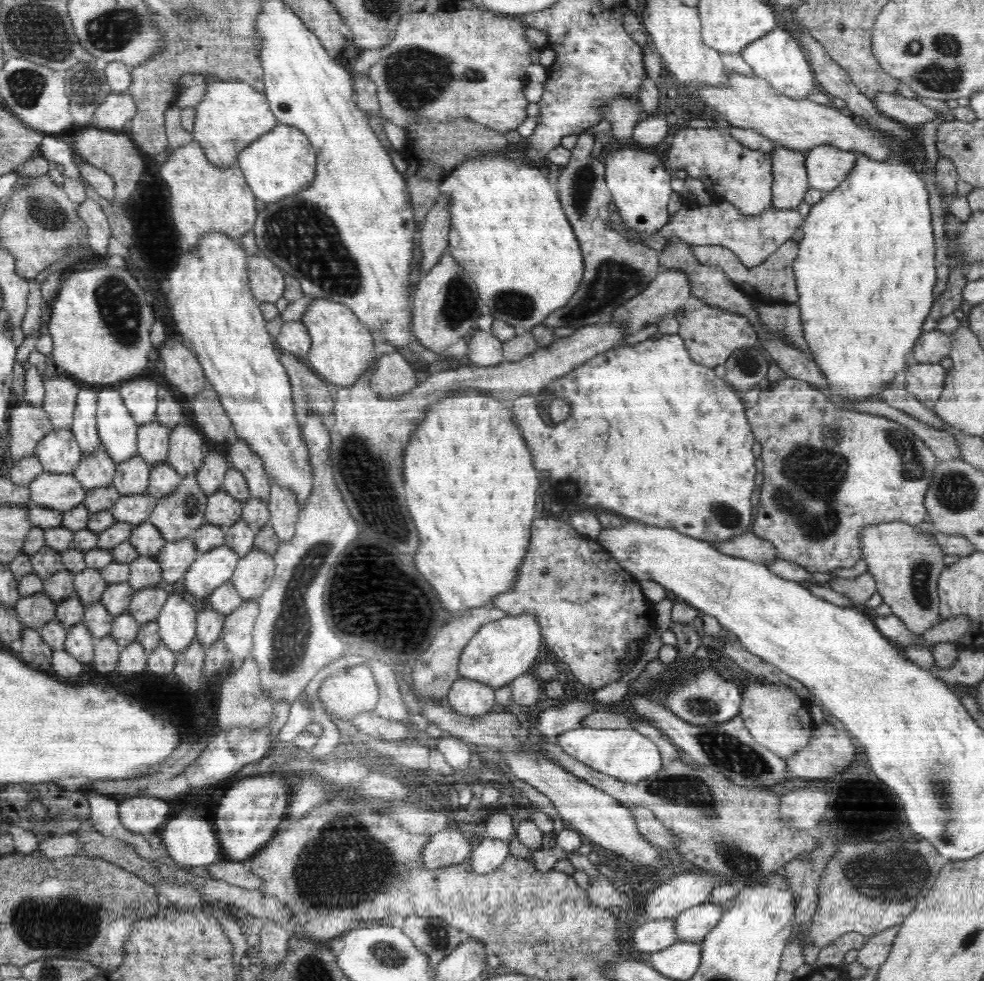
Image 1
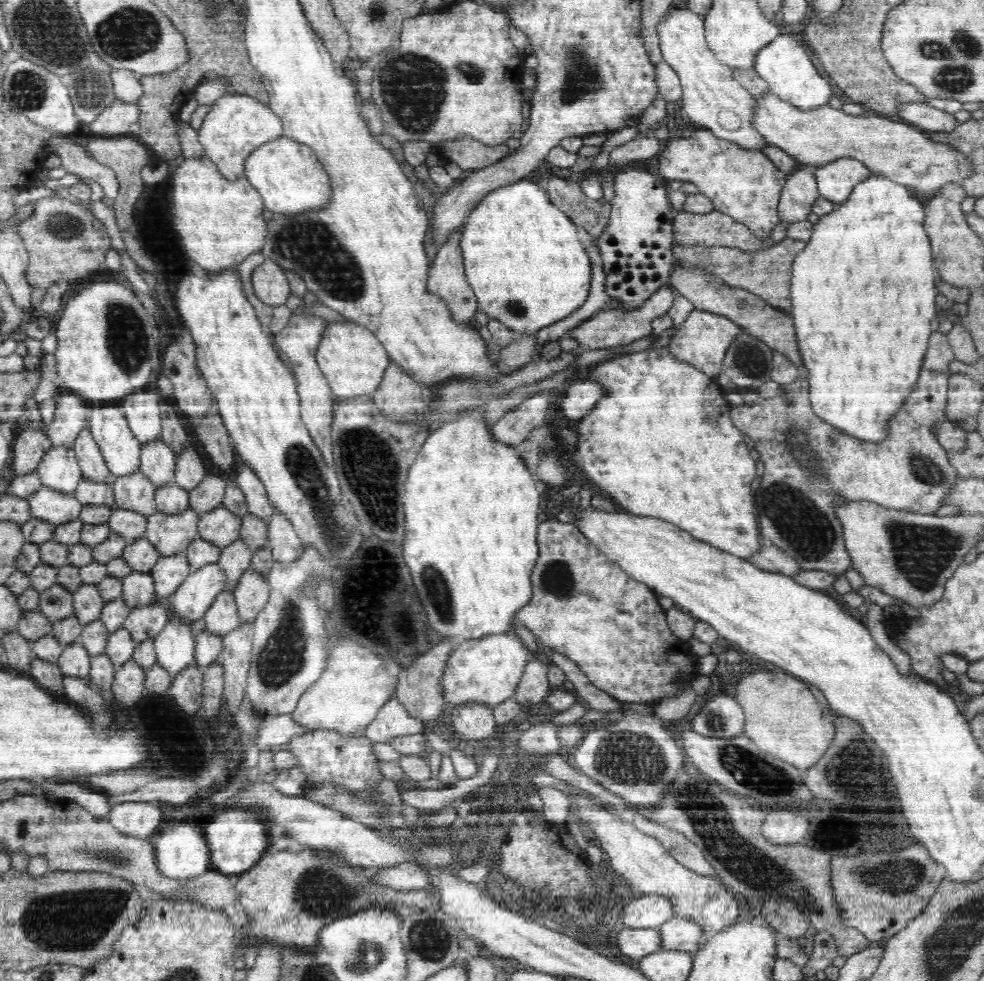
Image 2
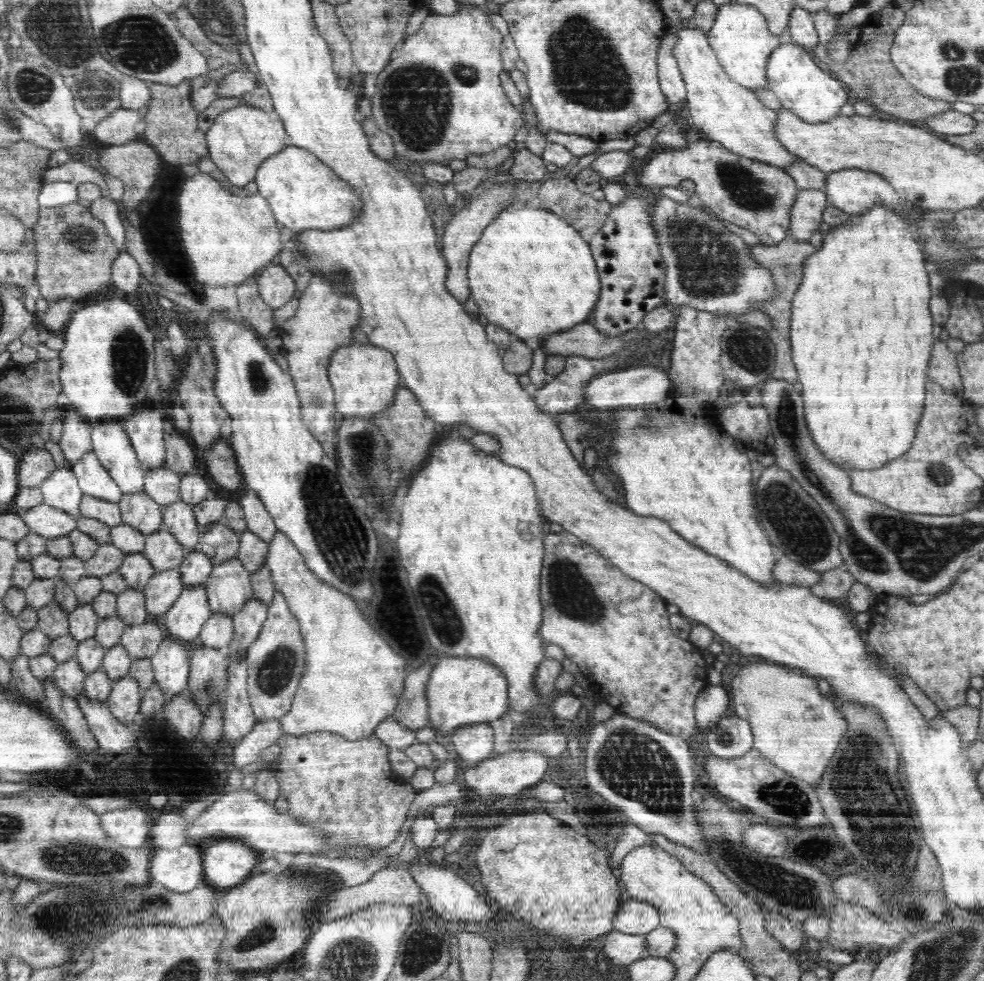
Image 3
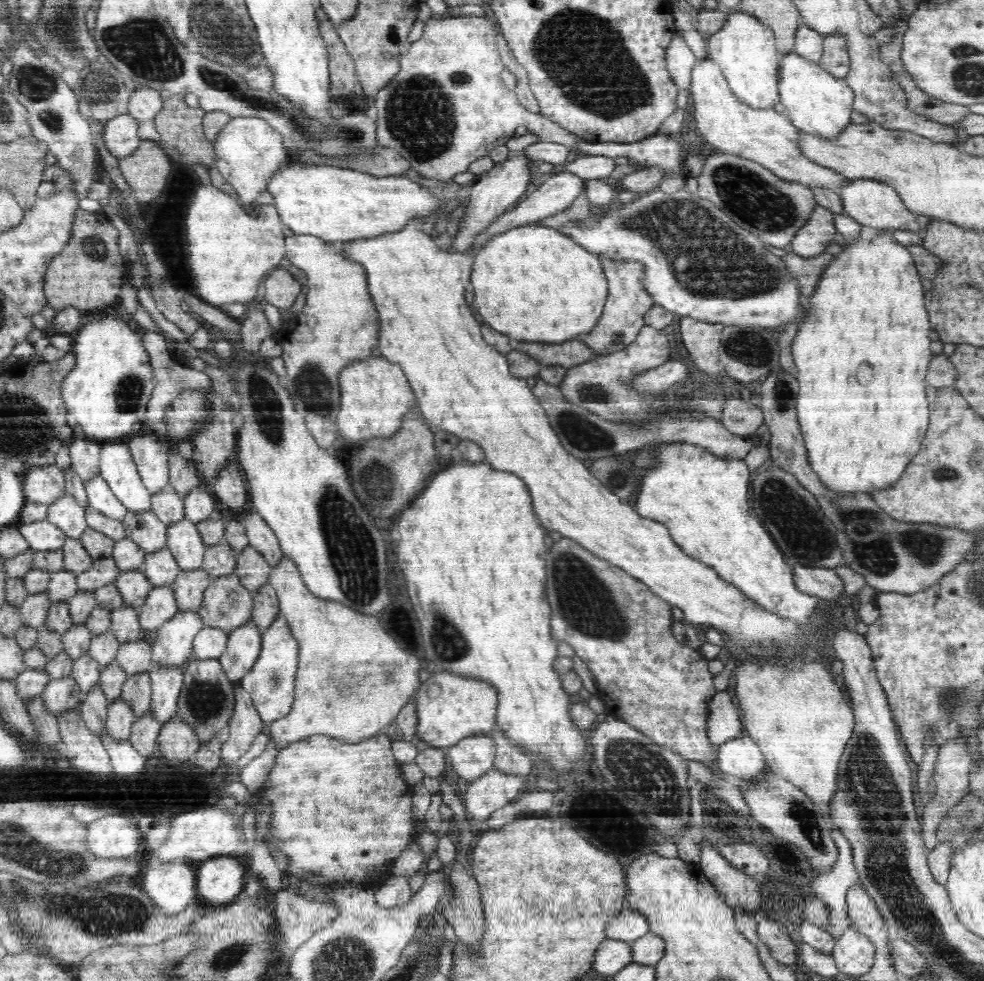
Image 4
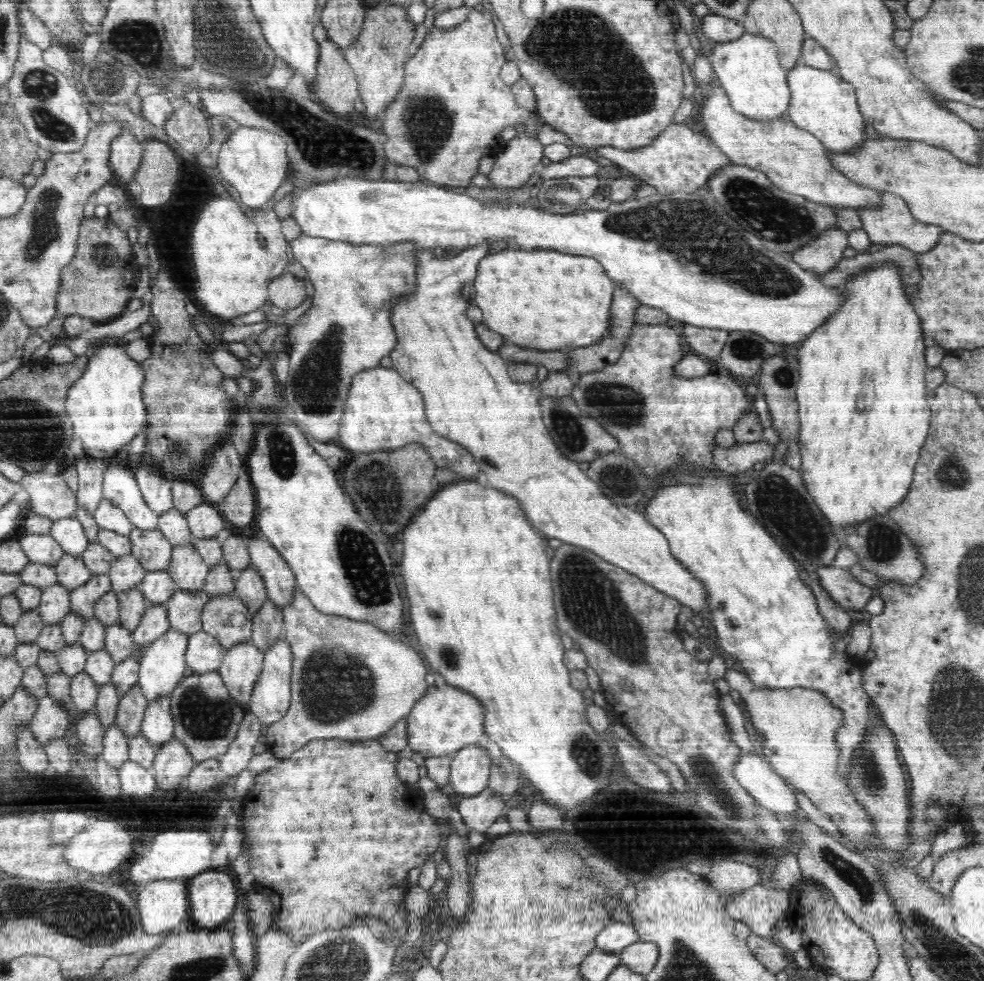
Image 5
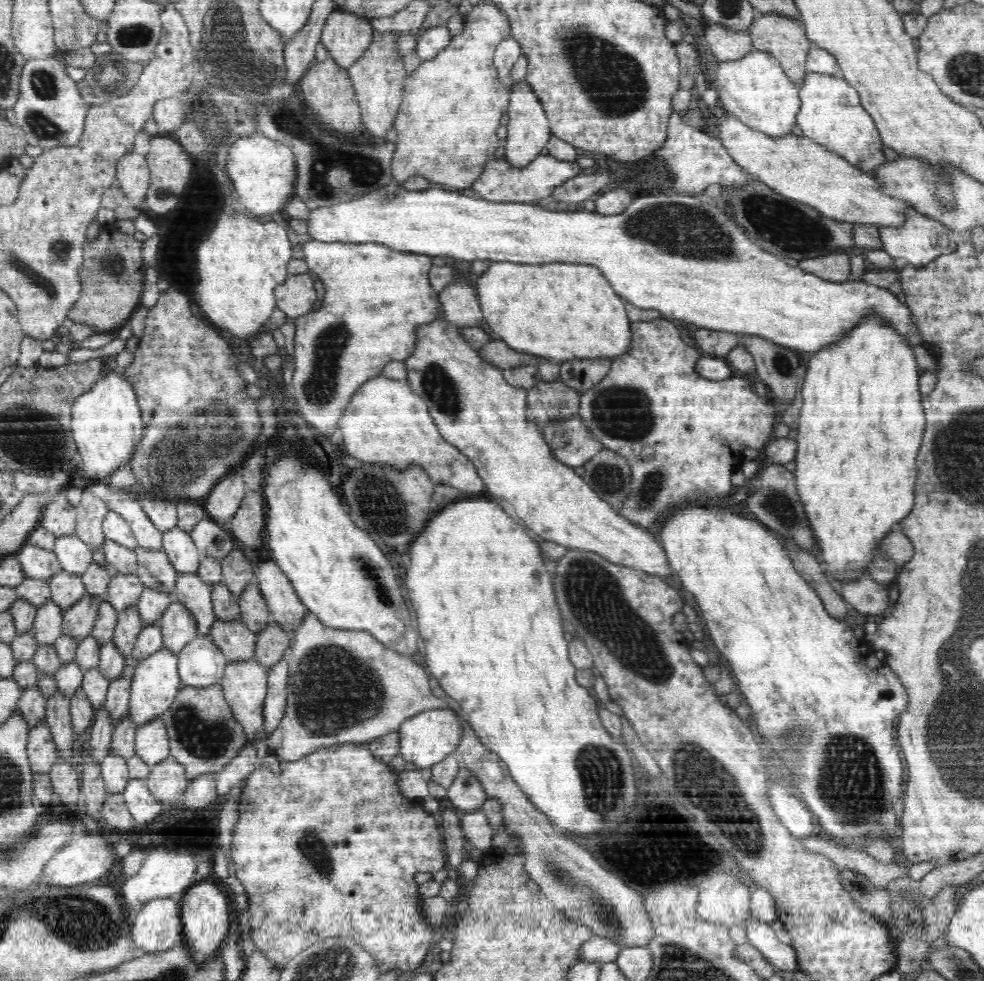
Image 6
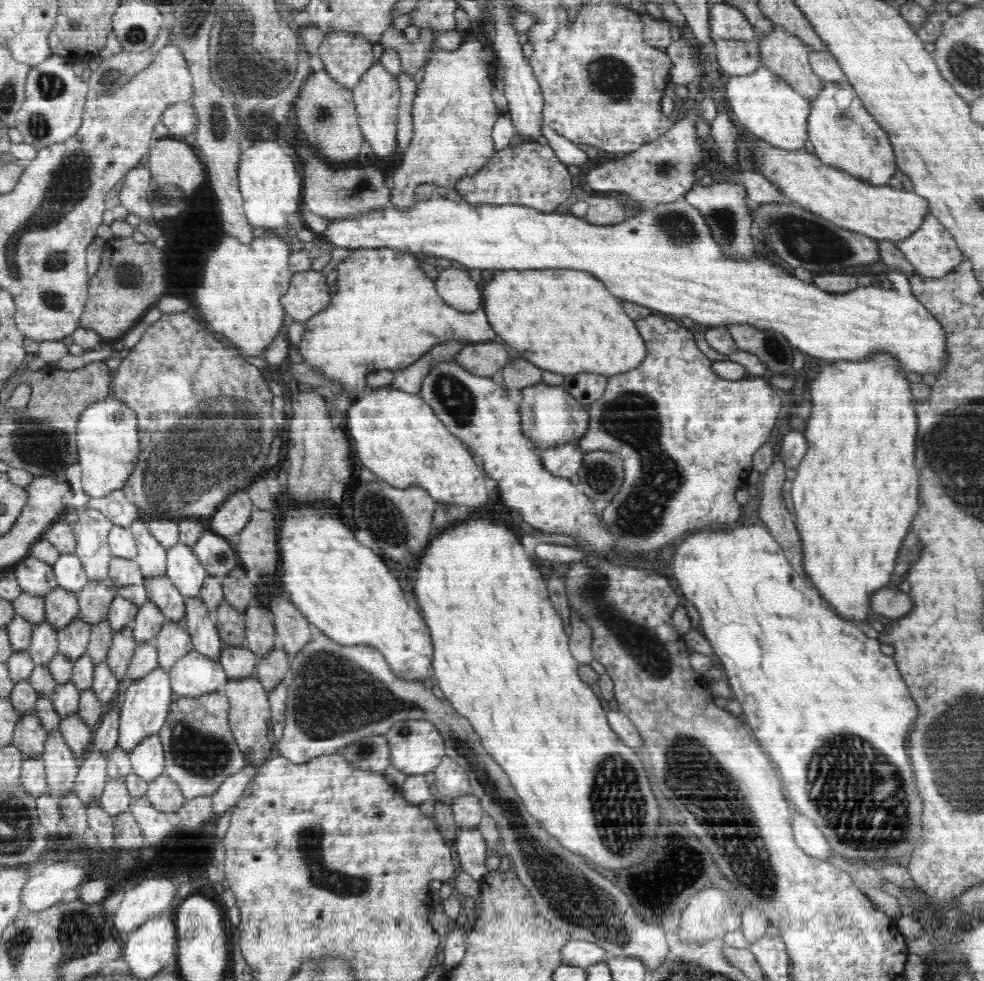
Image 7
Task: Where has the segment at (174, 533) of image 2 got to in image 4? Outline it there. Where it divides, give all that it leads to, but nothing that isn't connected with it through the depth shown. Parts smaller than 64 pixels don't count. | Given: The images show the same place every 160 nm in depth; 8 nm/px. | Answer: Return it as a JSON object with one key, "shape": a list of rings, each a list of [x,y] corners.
{"shape":[[[166,547],[153,555],[146,555],[142,573],[148,581],[156,586],[172,586],[174,579],[181,572],[181,567],[174,559],[173,553]]]}

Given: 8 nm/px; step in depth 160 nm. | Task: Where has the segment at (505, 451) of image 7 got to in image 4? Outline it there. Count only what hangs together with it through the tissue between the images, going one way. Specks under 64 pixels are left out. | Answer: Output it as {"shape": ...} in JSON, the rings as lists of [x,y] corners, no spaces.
{"shape":[[[572,172],[548,175],[548,179],[528,195],[526,200],[498,216],[498,220],[490,223],[482,234],[478,234],[467,252],[442,251],[434,243],[431,235],[418,228],[418,219],[414,219],[393,234],[343,243],[341,252],[350,260],[361,264],[367,272],[369,293],[382,326],[377,347],[381,350],[382,357],[399,365],[404,371],[413,388],[417,408],[420,408],[418,411],[422,412],[421,416],[425,422],[431,426],[440,426],[441,430],[448,430],[448,433],[460,439],[470,439],[478,443],[486,453],[485,462],[492,469],[516,475],[526,483],[536,519],[548,533],[559,532],[562,537],[581,544],[595,556],[624,568],[630,576],[642,580],[652,593],[680,608],[687,623],[695,626],[709,624],[714,629],[724,630],[730,638],[741,642],[740,658],[746,657],[746,648],[756,648],[758,644],[766,644],[766,640],[773,640],[774,644],[786,644],[786,640],[793,640],[794,648],[806,650],[808,646],[812,646],[812,642],[820,640],[818,636],[822,634],[822,618],[818,618],[814,613],[809,631],[806,631],[805,635],[798,635],[798,631],[794,631],[794,622],[762,610],[758,603],[750,602],[738,588],[731,587],[724,579],[718,578],[718,573],[712,567],[686,556],[678,544],[674,543],[666,525],[642,518],[634,508],[624,504],[626,501],[604,487],[580,459],[576,460],[562,446],[558,435],[548,423],[550,418],[528,387],[526,379],[514,377],[509,371],[507,355],[498,352],[486,342],[481,334],[482,324],[476,321],[472,315],[473,307],[464,299],[464,291],[470,283],[478,250],[505,230],[536,223],[547,216],[562,212],[582,193],[584,182]]]}

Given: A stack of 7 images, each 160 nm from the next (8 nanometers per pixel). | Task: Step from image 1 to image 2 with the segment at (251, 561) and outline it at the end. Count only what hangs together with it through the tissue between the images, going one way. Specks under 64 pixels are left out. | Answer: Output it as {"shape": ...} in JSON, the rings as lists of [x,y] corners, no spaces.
{"shape":[[[250,567],[242,573],[234,588],[239,623],[253,622],[269,600],[268,579]]]}

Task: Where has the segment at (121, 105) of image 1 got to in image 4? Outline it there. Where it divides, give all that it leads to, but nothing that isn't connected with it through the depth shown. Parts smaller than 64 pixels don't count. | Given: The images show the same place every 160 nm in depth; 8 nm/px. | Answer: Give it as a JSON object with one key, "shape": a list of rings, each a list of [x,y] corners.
{"shape":[[[129,114],[116,116],[106,122],[103,129],[103,139],[107,149],[117,159],[130,156],[140,146],[142,139],[137,130],[139,122]]]}

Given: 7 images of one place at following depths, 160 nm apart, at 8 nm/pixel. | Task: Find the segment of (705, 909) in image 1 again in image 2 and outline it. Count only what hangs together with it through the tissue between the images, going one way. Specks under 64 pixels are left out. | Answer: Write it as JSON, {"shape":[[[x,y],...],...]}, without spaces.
{"shape":[[[674,915],[659,926],[662,935],[661,948],[695,953],[702,945],[704,936],[702,927],[690,919],[678,918]]]}

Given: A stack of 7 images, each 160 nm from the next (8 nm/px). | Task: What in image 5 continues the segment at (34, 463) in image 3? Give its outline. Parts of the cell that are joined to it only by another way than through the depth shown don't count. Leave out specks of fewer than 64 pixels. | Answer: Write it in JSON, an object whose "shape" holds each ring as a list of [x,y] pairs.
{"shape":[[[31,472],[18,483],[30,495],[30,512],[46,516],[51,522],[74,518],[77,495],[68,487],[62,474]]]}

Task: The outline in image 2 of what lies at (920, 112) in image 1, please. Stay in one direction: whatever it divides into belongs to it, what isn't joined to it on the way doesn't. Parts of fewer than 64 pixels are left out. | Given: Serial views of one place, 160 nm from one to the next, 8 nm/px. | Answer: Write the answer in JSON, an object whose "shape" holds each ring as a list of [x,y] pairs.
{"shape":[[[905,104],[896,117],[927,132],[950,132],[959,123],[954,115],[926,104]]]}

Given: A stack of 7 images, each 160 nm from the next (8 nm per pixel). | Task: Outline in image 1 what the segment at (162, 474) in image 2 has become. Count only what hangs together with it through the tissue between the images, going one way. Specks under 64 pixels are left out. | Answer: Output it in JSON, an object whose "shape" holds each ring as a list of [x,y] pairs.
{"shape":[[[157,420],[138,427],[137,453],[140,453],[142,459],[150,466],[166,463],[169,456],[169,436],[168,428],[160,425]]]}

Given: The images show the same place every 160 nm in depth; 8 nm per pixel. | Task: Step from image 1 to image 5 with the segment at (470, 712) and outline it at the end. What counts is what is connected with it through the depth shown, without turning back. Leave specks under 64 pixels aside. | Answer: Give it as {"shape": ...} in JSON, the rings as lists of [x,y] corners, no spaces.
{"shape":[[[478,743],[456,751],[450,768],[450,782],[456,793],[474,796],[489,786],[491,771],[490,753]]]}

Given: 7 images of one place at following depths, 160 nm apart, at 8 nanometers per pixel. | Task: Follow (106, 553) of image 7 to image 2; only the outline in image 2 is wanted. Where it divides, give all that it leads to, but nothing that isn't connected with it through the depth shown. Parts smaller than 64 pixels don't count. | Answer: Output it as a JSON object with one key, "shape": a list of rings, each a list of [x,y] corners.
{"shape":[[[63,389],[53,399],[56,403],[54,420],[46,426],[46,431],[54,447],[72,447],[82,427],[88,423],[89,408],[78,395],[70,395]]]}

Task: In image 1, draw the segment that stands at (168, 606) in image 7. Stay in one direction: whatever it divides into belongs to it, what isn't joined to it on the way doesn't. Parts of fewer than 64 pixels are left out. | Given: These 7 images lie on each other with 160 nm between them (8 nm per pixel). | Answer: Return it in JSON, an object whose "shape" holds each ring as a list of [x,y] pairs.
{"shape":[[[137,453],[133,458],[117,464],[112,483],[120,496],[144,494],[148,488],[150,469],[151,466]]]}

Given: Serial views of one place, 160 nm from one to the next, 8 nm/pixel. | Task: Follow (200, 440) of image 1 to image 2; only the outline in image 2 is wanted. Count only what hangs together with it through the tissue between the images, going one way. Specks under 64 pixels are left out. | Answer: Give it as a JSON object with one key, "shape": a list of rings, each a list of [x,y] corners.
{"shape":[[[184,447],[177,454],[177,463],[174,469],[175,483],[191,491],[206,476],[206,468],[196,450],[192,447]]]}

